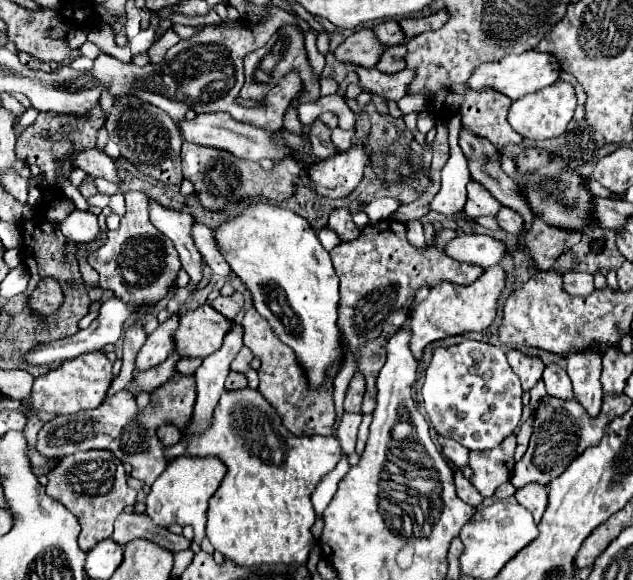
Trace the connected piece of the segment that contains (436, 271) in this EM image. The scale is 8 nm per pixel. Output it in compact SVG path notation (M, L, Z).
M387 218L377 224L365 226L359 238L341 242L331 250L333 266L341 280L339 328L343 328L343 340L347 340L355 354L359 354L359 370L367 380L363 414L369 414L375 408L375 380L385 360L385 344L393 336L393 332L399 330L399 324L403 324L403 320L407 318L407 304L411 302L415 288L423 284L435 286L443 280L467 286L483 274L483 268L473 268L447 256L447 242L449 230L443 228L433 236L431 244L427 244L425 248L417 248L407 240L405 224Z

